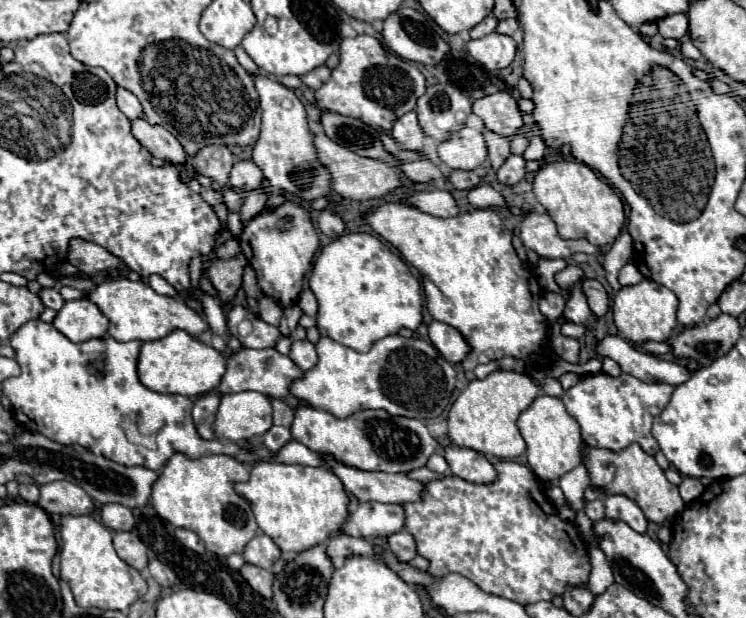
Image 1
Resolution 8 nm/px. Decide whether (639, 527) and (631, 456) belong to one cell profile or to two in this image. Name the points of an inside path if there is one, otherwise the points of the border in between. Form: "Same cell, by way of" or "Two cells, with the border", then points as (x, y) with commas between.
Two cells, with the border (604, 497), (609, 497), (610, 495), (628, 496), (628, 499), (634, 501), (642, 509), (649, 522)

